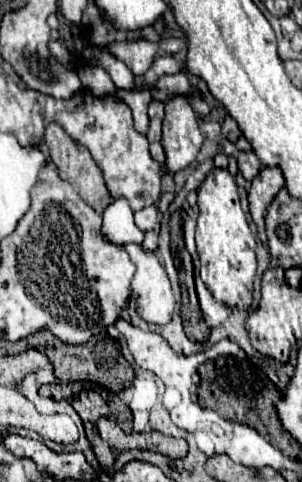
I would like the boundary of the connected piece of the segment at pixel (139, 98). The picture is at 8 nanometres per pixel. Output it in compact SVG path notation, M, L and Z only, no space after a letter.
M118 89L117 96L130 107L136 130L146 135L150 123L148 106L152 101L151 92L149 90L125 91Z

